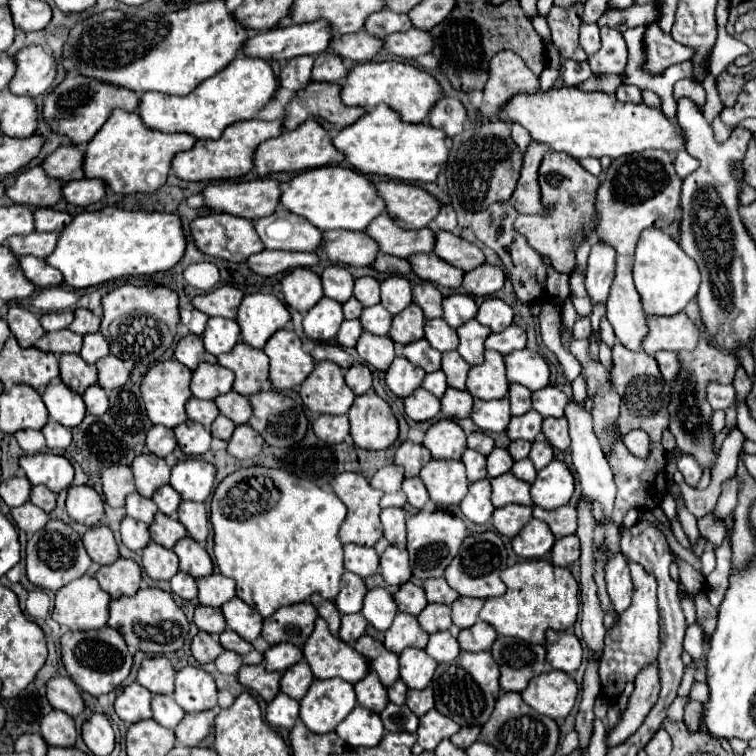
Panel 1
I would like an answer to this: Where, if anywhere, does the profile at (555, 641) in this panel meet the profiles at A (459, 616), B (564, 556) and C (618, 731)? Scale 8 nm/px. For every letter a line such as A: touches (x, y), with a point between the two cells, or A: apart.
A: apart
B: apart
C: apart

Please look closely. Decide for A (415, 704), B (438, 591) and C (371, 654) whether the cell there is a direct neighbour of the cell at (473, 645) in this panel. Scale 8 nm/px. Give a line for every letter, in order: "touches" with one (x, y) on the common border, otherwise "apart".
A: apart
B: apart
C: apart

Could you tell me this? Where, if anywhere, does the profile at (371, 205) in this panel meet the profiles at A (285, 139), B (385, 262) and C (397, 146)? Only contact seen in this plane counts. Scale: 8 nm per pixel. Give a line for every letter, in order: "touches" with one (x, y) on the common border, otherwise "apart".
A: touches (320, 166)
B: apart
C: touches (357, 170)

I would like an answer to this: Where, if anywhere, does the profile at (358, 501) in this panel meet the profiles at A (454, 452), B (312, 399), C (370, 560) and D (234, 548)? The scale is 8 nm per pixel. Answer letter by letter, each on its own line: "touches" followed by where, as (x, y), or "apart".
A: apart
B: apart
C: touches (359, 544)
D: touches (344, 516)

